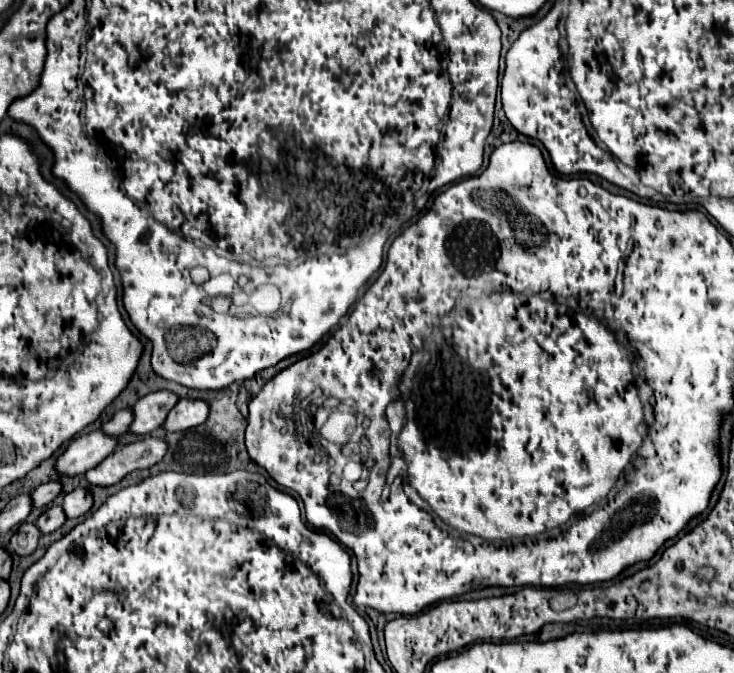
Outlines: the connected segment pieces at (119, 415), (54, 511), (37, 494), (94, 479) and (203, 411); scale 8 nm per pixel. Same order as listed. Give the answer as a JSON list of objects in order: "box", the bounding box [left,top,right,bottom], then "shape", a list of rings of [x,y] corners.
[{"box":[102,410,132,436],"shape":[[[120,410],[112,416],[112,420],[108,420],[104,426],[102,426],[102,432],[108,434],[108,436],[120,436],[120,434],[126,434],[128,432],[128,426],[132,422],[132,410]]]},{"box":[34,506,66,534],"shape":[[[50,506],[50,508],[46,508],[46,510],[40,514],[40,518],[38,518],[34,524],[36,524],[36,528],[38,528],[42,534],[52,534],[52,532],[58,530],[64,522],[66,522],[66,518],[64,518],[62,508],[60,508],[60,506]]]},{"box":[30,482,60,508],"shape":[[[46,482],[38,486],[30,498],[32,498],[32,508],[46,508],[56,496],[60,494],[60,484],[58,482]]]},{"box":[84,438,166,486],"shape":[[[144,438],[134,444],[122,446],[106,456],[98,466],[88,470],[84,478],[92,486],[112,486],[118,484],[128,472],[150,468],[160,462],[166,454],[166,442],[160,438]]]},{"box":[164,398,210,432],"shape":[[[182,398],[178,404],[168,412],[164,420],[164,428],[168,432],[178,432],[178,430],[188,430],[198,424],[202,424],[208,418],[210,410],[202,400],[188,400]]]}]

